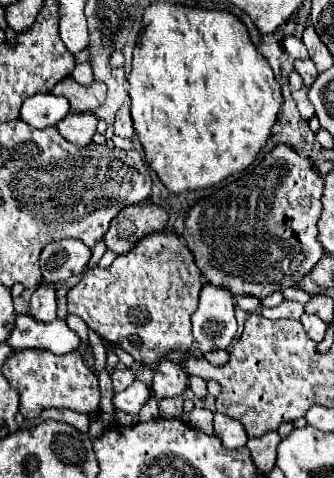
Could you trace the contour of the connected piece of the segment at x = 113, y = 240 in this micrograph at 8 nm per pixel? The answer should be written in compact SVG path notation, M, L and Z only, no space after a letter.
M149 200L125 206L113 220L105 234L105 244L115 254L129 252L143 236L163 230L169 216L163 206Z

